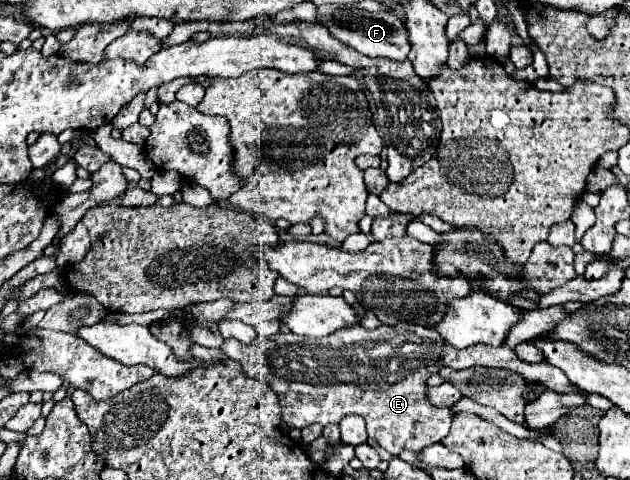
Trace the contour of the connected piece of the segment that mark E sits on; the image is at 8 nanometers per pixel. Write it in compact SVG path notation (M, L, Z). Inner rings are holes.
M411 323L393 327L381 325L373 331L353 325L321 339L293 333L279 333L271 339L257 337L249 345L239 343L237 339L225 339L221 353L227 359L237 361L245 377L269 383L283 405L281 419L291 427L303 429L309 423L339 423L345 415L355 413L367 421L369 437L393 455L399 455L401 449L417 453L449 433L453 411L435 407L427 399L427 379L441 367L467 369L481 365L507 369L521 375L525 381L541 381L547 389L557 393L575 389L561 369L549 363L531 365L519 361L507 345L455 349L435 329Z

